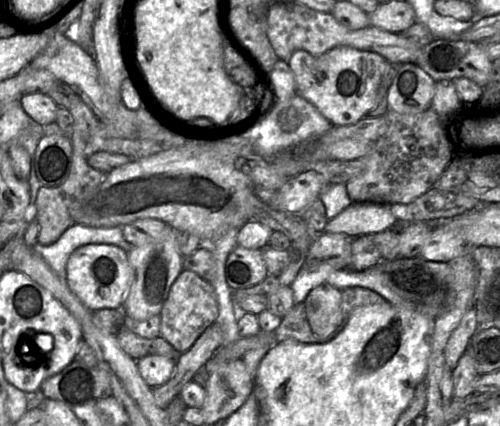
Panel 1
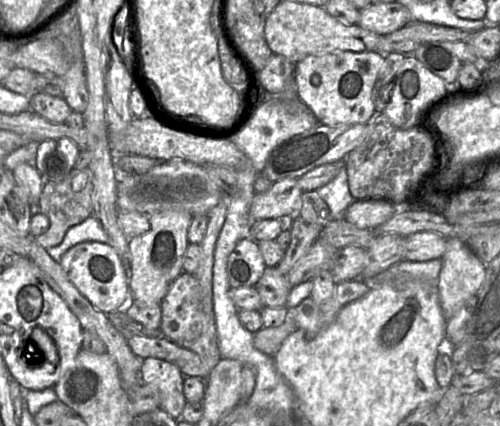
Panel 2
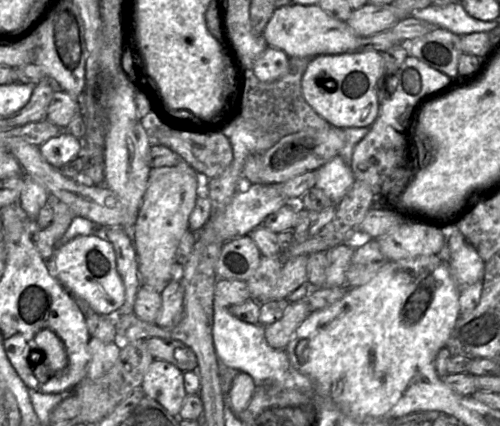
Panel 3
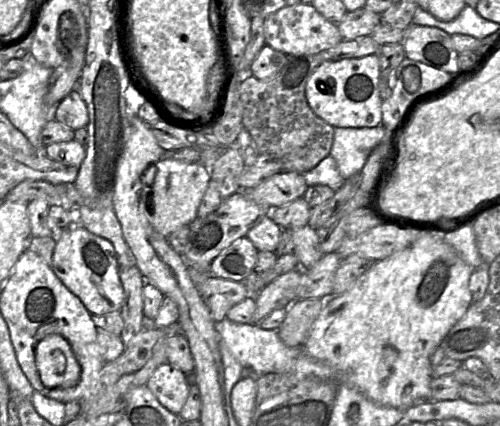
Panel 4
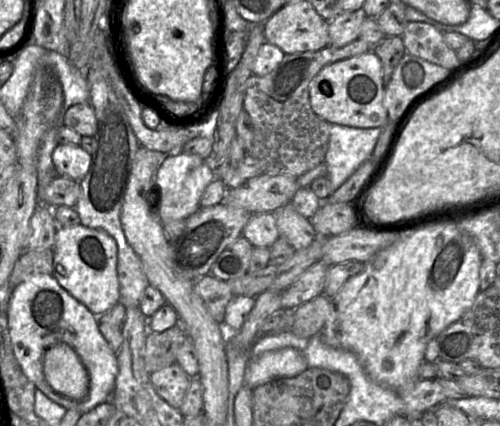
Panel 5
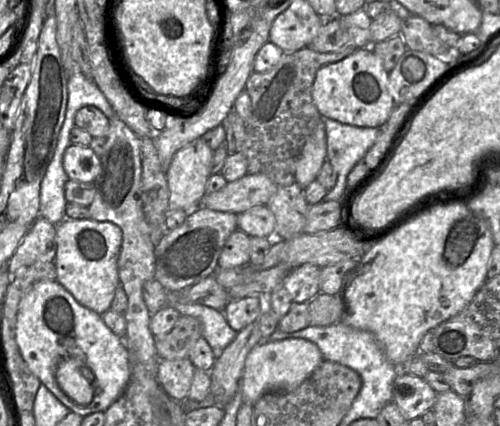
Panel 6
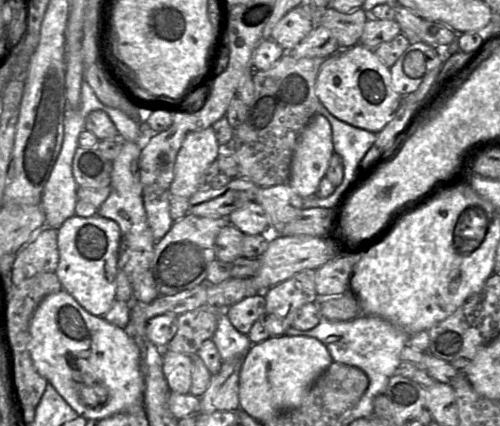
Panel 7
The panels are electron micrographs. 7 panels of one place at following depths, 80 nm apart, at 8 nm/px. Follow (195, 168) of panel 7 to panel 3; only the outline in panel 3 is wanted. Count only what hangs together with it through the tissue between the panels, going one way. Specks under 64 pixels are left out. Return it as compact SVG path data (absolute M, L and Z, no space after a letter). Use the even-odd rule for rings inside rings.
M186 162L151 169L132 233L141 286L161 293L178 274L176 250L181 237L189 229L189 217L202 192L202 186L202 177Z

